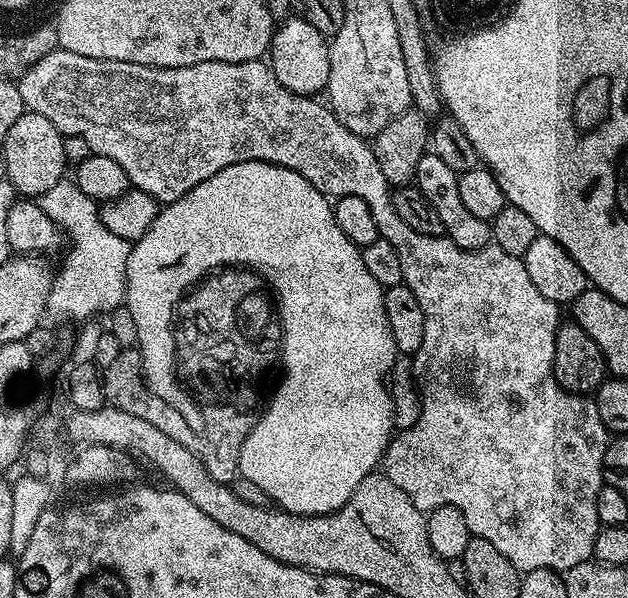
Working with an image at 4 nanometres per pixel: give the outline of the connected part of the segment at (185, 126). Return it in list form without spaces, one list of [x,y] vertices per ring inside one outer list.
[[[58,48],[43,56],[43,60],[39,60],[20,75],[17,87],[25,101],[26,111],[47,116],[47,120],[51,120],[51,124],[55,124],[55,128],[63,136],[73,140],[78,138],[87,140],[92,153],[111,156],[111,160],[115,160],[115,164],[120,164],[123,172],[127,172],[130,187],[147,192],[157,204],[168,204],[179,200],[179,196],[191,192],[195,184],[203,184],[207,176],[215,176],[215,172],[223,172],[223,168],[231,168],[231,164],[244,162],[270,162],[276,166],[291,168],[299,172],[303,180],[319,188],[321,194],[332,196],[334,199],[343,196],[361,197],[370,206],[371,216],[375,216],[375,228],[379,237],[395,247],[403,267],[403,284],[411,288],[411,292],[415,292],[415,297],[423,308],[423,344],[419,344],[416,354],[412,355],[413,377],[417,380],[417,387],[421,389],[419,420],[415,420],[411,428],[394,433],[389,439],[389,446],[385,450],[383,459],[385,477],[391,480],[391,484],[395,484],[395,488],[403,488],[403,492],[407,492],[415,508],[426,512],[444,506],[459,508],[459,512],[463,512],[463,520],[467,520],[470,535],[495,544],[495,548],[499,548],[499,552],[503,552],[503,556],[507,556],[507,560],[511,560],[511,564],[515,564],[515,568],[519,571],[528,572],[547,568],[564,572],[575,568],[575,564],[583,564],[593,558],[595,536],[601,526],[599,516],[595,512],[595,500],[603,485],[601,469],[605,459],[605,448],[611,441],[611,435],[606,430],[603,420],[599,420],[599,408],[592,397],[572,394],[571,391],[564,390],[555,380],[553,375],[555,336],[558,326],[563,321],[563,315],[557,311],[560,310],[558,303],[547,300],[547,296],[542,296],[535,289],[535,283],[531,281],[531,276],[527,276],[527,268],[522,259],[507,255],[503,249],[494,244],[478,250],[464,250],[444,236],[439,238],[423,236],[407,228],[407,224],[403,224],[402,218],[399,217],[399,212],[395,212],[393,190],[384,178],[382,169],[379,168],[379,161],[376,159],[372,145],[355,132],[348,130],[324,101],[308,94],[287,92],[287,88],[283,88],[283,84],[275,80],[275,72],[270,68],[268,61],[204,62],[183,68],[155,68],[143,64],[131,64],[123,60],[95,60],[91,56],[79,56],[79,52],[67,52]]]

